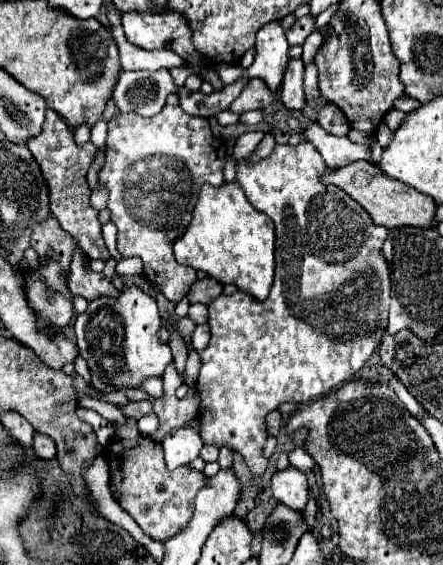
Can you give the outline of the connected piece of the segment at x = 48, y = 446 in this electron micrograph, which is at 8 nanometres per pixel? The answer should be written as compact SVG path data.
M35 432L33 450L35 450L35 454L37 454L39 458L45 458L45 460L47 460L47 458L53 458L53 456L57 454L57 448L55 448L53 440L49 440L49 436L39 434L39 432Z

